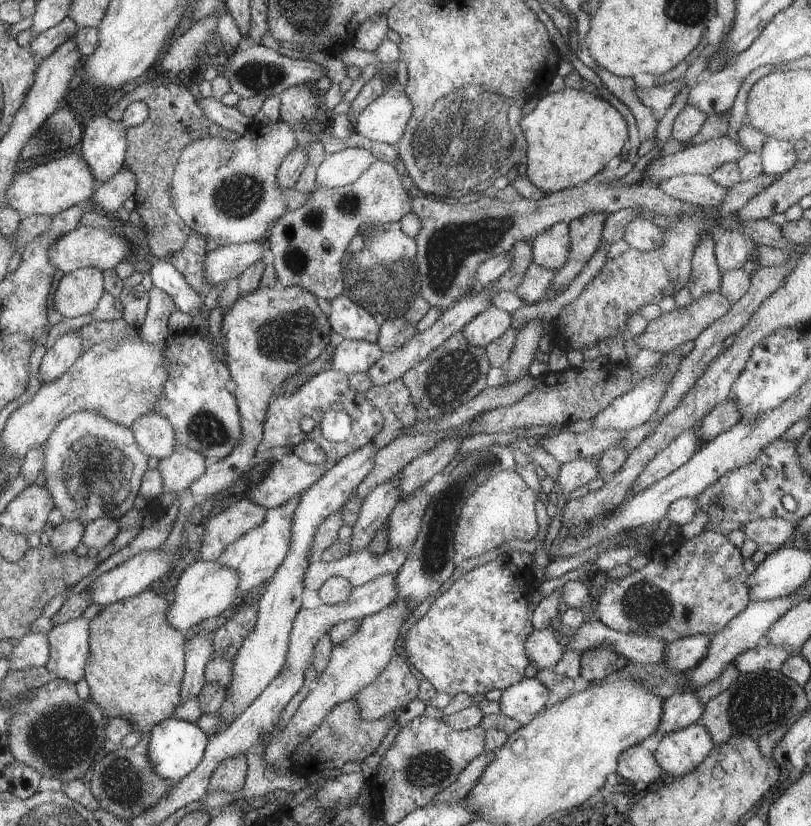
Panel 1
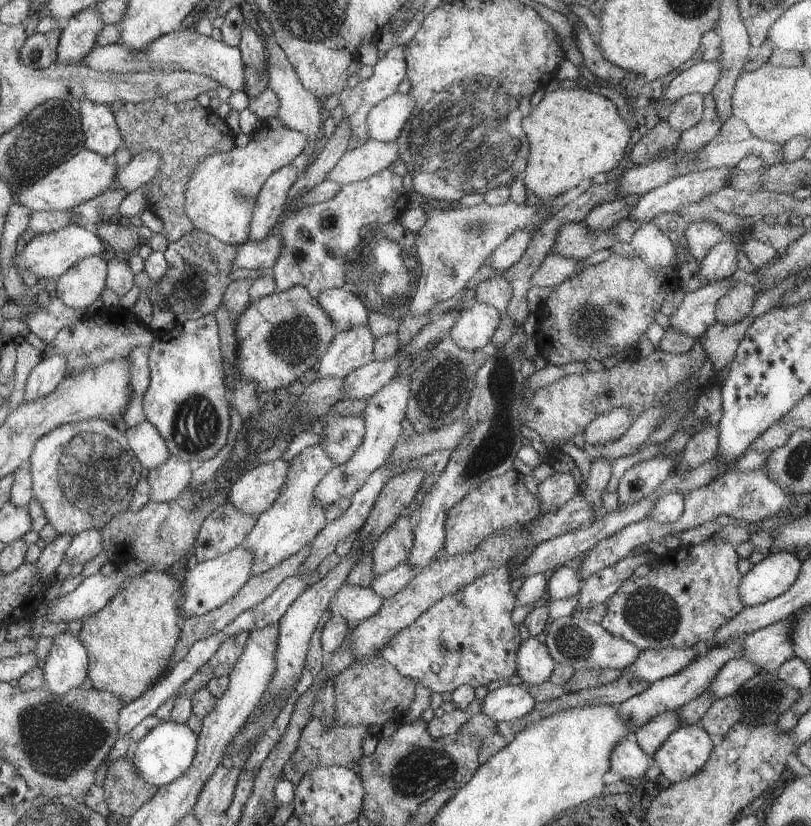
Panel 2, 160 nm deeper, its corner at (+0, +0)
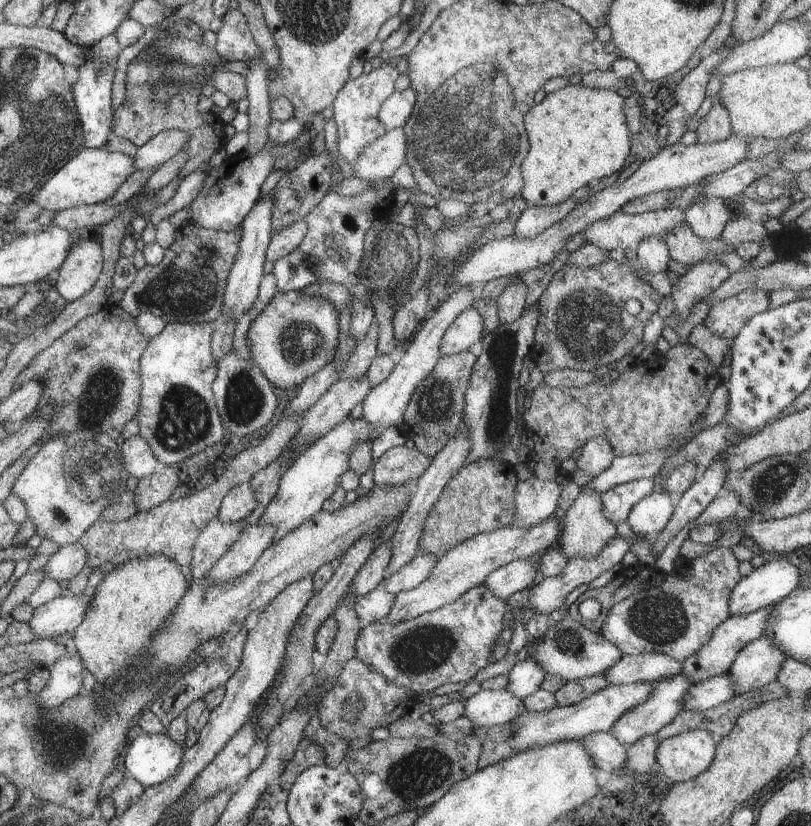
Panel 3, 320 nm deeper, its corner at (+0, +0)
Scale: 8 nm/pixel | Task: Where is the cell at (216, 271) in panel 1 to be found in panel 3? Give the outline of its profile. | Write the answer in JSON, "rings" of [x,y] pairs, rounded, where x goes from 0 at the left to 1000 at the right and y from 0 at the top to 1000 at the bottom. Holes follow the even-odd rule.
{"rings":[[[374,265],[361,270],[358,275],[351,275],[345,281],[337,281],[327,314],[340,318],[345,312],[359,308],[377,286],[377,278],[380,278],[380,271]]]}

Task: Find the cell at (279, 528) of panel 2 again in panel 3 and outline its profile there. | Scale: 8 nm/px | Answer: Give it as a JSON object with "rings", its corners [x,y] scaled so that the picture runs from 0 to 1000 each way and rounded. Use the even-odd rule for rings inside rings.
{"rings":[[[429,506],[387,534],[386,539],[367,552],[350,574],[348,573],[342,598],[319,630],[321,634],[337,634],[342,639],[338,657],[397,617],[400,607],[418,590],[420,576],[432,569],[436,545],[445,538],[457,538],[455,534],[459,528],[460,516],[456,516],[454,508]]]}

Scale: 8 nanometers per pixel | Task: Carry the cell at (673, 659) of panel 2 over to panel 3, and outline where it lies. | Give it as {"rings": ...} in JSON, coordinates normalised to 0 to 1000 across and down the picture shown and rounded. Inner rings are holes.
{"rings":[[[816,791],[769,793],[745,814],[751,829],[773,829],[797,824],[814,824],[837,817],[842,801]]]}

